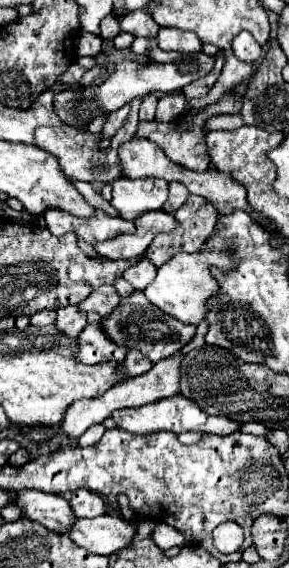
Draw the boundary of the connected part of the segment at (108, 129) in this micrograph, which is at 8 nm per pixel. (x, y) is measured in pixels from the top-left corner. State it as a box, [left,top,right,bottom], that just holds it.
[99,105,129,149]

